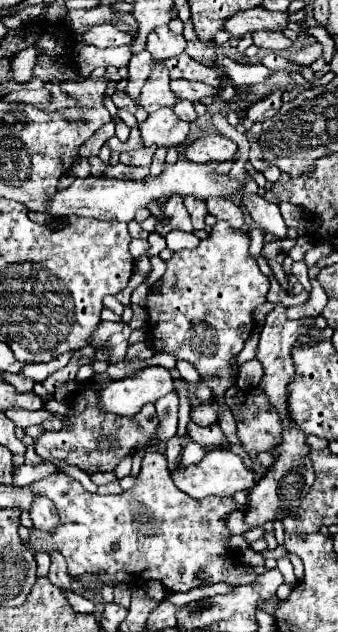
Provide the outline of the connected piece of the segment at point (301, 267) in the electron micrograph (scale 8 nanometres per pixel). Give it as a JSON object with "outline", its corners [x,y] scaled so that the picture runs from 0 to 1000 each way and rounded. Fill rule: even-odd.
{"outline":[[[873,413],[861,422],[861,432],[885,441],[885,448],[896,451],[896,457],[908,464],[920,464],[920,448],[914,448],[914,435],[908,435],[908,416],[902,413]]]}

